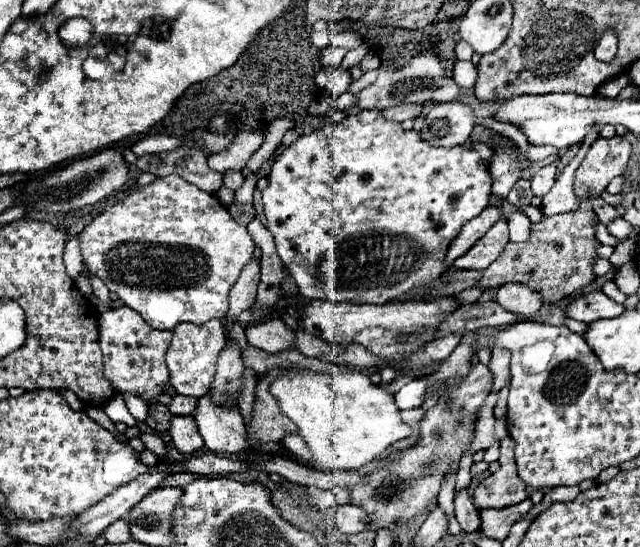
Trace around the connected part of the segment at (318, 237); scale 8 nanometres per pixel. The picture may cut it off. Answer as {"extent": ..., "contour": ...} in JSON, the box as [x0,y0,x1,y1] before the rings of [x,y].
{"extent":[262,111,490,303],"contour":[[[362,111],[360,115],[352,117],[348,115],[342,123],[338,125],[324,125],[322,129],[300,137],[296,143],[292,143],[272,165],[272,171],[268,175],[270,185],[262,191],[262,201],[264,201],[264,215],[266,215],[266,227],[274,235],[278,255],[290,275],[294,277],[300,293],[308,299],[326,299],[326,301],[348,301],[348,303],[388,303],[394,297],[414,289],[414,287],[424,287],[430,285],[438,275],[444,273],[444,237],[450,241],[458,235],[462,225],[470,221],[472,217],[480,215],[490,201],[490,173],[488,167],[480,161],[480,155],[470,149],[470,147],[432,147],[426,141],[420,139],[420,133],[416,131],[404,131],[400,123],[396,121],[386,121],[380,111]]]}

